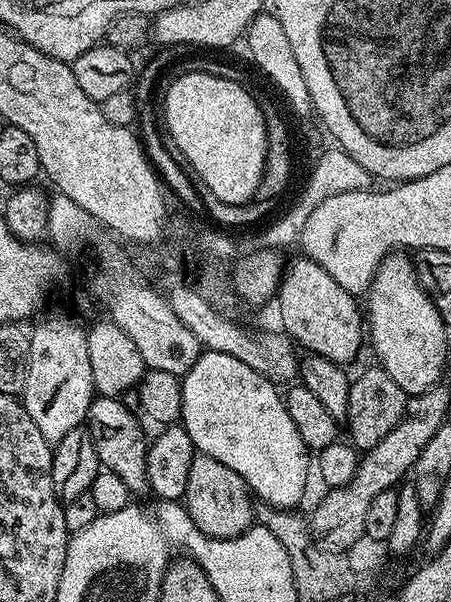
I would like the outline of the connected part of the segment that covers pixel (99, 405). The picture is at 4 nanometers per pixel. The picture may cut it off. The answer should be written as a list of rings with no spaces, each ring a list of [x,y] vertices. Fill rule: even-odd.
[[[120,397],[93,398],[88,410],[86,426],[94,441],[94,449],[98,449],[98,461],[101,468],[115,473],[126,484],[128,492],[136,496],[148,491],[146,457],[149,440],[144,439],[144,431],[136,420],[137,412],[135,410],[132,412],[124,402],[125,400]]]

